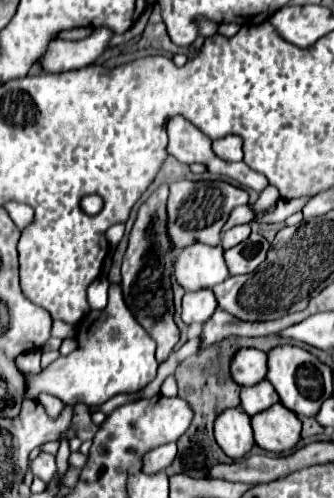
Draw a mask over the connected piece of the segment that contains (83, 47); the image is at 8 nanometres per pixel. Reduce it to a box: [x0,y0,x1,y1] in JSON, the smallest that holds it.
[42,26,114,72]

